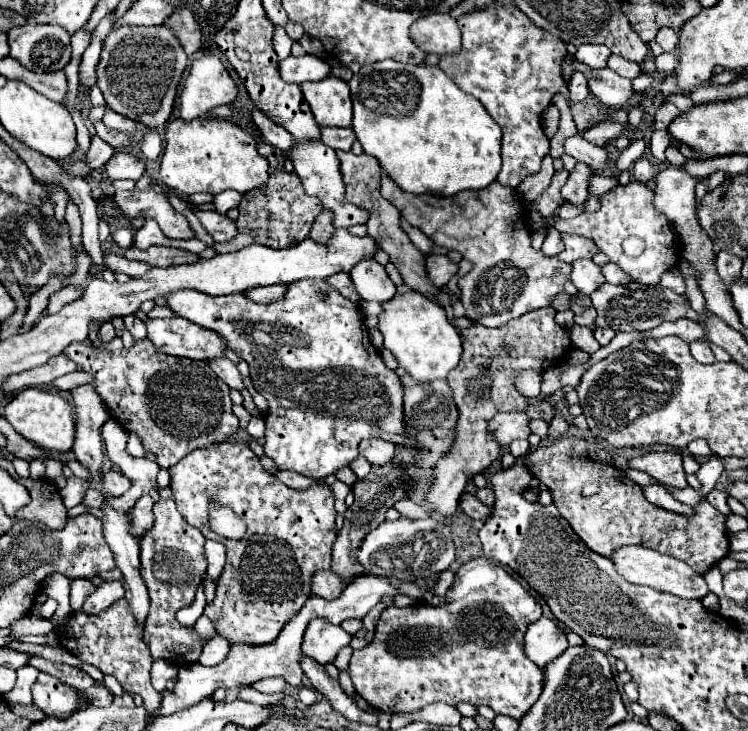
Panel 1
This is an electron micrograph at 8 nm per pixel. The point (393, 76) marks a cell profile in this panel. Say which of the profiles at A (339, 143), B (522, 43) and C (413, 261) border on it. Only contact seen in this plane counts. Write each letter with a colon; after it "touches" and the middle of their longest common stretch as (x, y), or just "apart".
A: touches (354, 132)
B: touches (486, 111)
C: touches (376, 159)

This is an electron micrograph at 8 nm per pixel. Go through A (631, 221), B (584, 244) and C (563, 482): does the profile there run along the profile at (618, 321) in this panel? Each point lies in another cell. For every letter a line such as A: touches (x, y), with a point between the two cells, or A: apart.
A: touches (645, 283)
B: apart
C: apart

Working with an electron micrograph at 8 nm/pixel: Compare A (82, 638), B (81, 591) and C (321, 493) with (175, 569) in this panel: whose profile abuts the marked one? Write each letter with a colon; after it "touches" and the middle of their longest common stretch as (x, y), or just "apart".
A: touches (146, 643)
B: apart
C: touches (182, 515)

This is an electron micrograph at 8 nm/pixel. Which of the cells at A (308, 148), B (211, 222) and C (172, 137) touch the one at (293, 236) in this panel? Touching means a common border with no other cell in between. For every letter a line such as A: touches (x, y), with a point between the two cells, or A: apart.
A: touches (306, 192)
B: touches (233, 237)
C: touches (260, 186)

